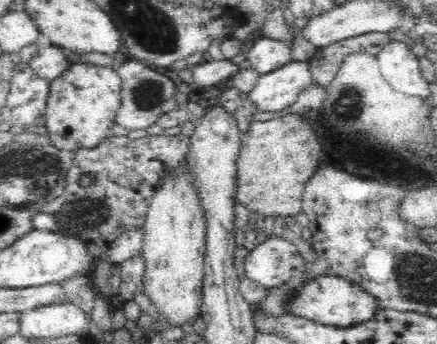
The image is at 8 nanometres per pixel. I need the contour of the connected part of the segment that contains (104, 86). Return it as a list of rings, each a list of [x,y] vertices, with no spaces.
[[[75,63],[61,77],[49,82],[46,105],[46,136],[61,151],[77,151],[101,144],[111,137],[117,109],[121,105],[122,79],[113,67]]]

